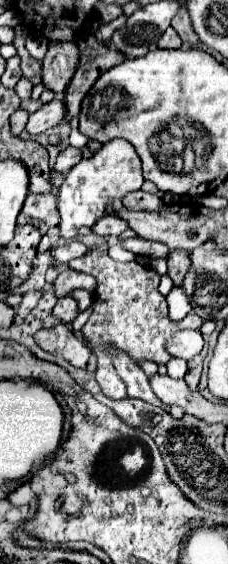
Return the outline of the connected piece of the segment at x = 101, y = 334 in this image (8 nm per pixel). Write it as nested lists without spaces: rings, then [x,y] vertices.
[[[107,244],[91,246],[89,254],[83,258],[75,258],[69,262],[71,270],[85,272],[97,278],[97,290],[95,290],[95,308],[89,318],[89,322],[83,326],[83,336],[89,340],[91,350],[97,356],[97,382],[101,386],[101,392],[109,398],[125,398],[127,390],[123,380],[117,376],[109,354],[105,352],[107,344],[117,346],[119,350],[125,350],[135,362],[141,360],[155,360],[157,364],[167,364],[169,352],[165,352],[165,340],[173,336],[177,330],[185,328],[201,328],[203,320],[191,312],[187,318],[175,322],[169,318],[167,312],[167,300],[165,296],[157,290],[161,276],[153,270],[147,268],[145,264],[139,262],[115,262],[107,254]]]

